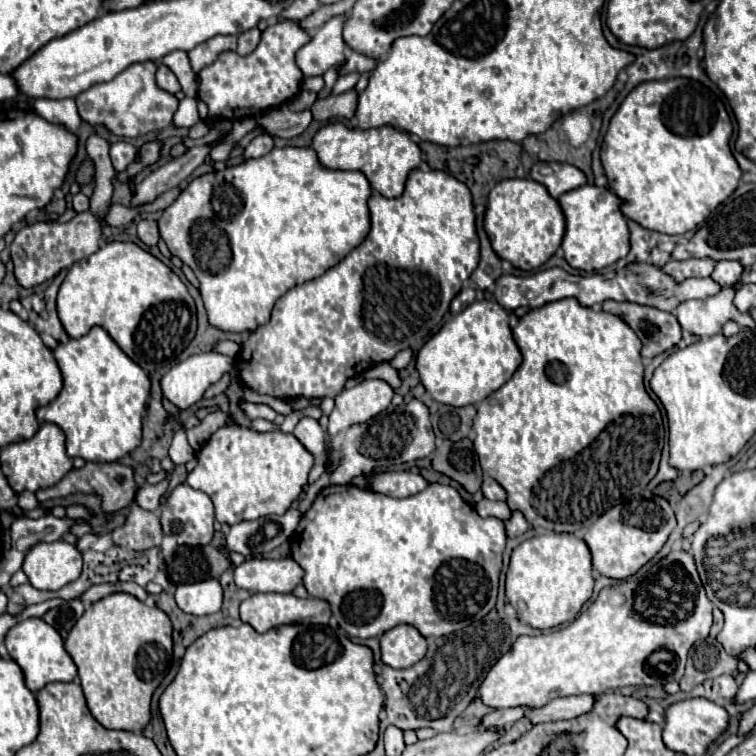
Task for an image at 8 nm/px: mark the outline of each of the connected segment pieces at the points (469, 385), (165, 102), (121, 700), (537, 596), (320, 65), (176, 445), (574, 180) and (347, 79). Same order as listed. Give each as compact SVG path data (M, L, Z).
M475 301L469 307L465 307L461 313L453 315L417 353L415 367L419 371L419 379L425 387L425 391L443 405L451 407L465 407L481 403L485 397L489 397L493 391L501 389L515 369L521 365L521 351L511 335L509 327L509 315L497 301Z
M153 61L133 63L123 73L107 83L93 85L75 97L77 109L83 121L89 125L105 127L117 137L143 137L153 131L161 131L171 125L171 119L177 111L177 97L161 91L155 83L157 65Z
M111 593L85 609L65 639L77 665L87 707L107 729L141 733L149 723L153 691L173 663L171 619L159 607L147 607L129 593Z
M569 533L537 535L523 541L511 553L505 591L519 619L535 629L551 629L573 621L593 593L589 547Z
M345 15L333 17L329 23L313 31L311 41L297 51L295 61L305 77L321 77L327 69L339 65L345 59L345 19Z
M177 431L175 437L173 437L173 443L169 447L169 459L179 465L179 463L187 463L195 457L195 451L191 449L191 445L187 443L187 437L185 437L185 431Z
M559 163L559 165L555 165L551 175L541 175L539 169L533 167L531 177L533 177L535 181L539 181L541 185L545 185L547 191L549 191L549 195L555 197L555 199L557 199L559 195L563 195L563 193L567 193L567 191L571 191L571 189L577 189L577 187L581 187L581 185L587 183L587 177L583 175L583 171L579 171L577 167L573 167L573 165L569 165L569 163Z
M349 73L343 76L340 76L332 89L332 95L338 95L345 91L351 90L354 88L356 83L359 80L361 74L359 73Z

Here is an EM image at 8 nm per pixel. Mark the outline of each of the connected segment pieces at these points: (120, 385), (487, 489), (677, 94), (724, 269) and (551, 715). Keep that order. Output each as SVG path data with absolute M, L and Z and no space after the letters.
M93 327L81 339L69 339L67 343L61 343L53 351L53 355L63 373L63 389L55 397L55 401L37 409L37 419L51 421L61 427L61 431L67 437L67 455L83 457L85 461L93 461L93 463L113 463L129 455L135 447L139 447L141 421L147 407L149 385L151 385L147 373L135 361L131 361L101 327Z
M485 475L485 479L483 479L483 495L491 501L505 501L505 497L507 497L505 489L489 475Z
M677 77L637 85L611 117L601 145L609 189L623 201L621 213L657 233L675 235L695 229L735 191L741 179L741 169L729 149L731 133L733 125L723 99L699 81Z
M725 259L725 261L719 261L715 265L715 271L711 273L711 279L715 279L719 285L731 285L731 283L735 283L739 279L741 269L743 269L741 263Z
M575 695L575 697L561 697L553 699L549 705L541 709L529 711L529 717L533 723L545 723L545 721L563 721L563 719L575 719L579 715L585 715L593 709L595 697L593 695Z

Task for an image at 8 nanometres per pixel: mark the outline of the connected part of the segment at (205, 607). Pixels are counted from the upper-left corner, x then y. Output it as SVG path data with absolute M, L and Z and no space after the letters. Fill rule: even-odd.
M207 579L191 585L179 585L175 591L177 605L191 615L211 615L221 609L223 587L217 579Z

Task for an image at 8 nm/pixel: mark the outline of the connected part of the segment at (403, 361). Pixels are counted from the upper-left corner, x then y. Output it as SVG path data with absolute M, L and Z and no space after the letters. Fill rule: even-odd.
M410 348L401 350L389 363L397 370L404 369L411 362L413 352Z

